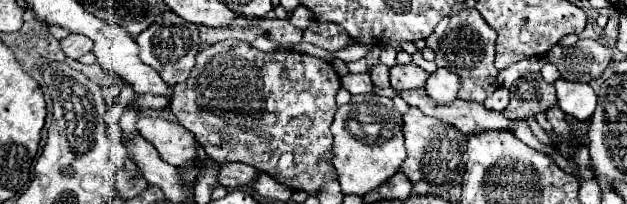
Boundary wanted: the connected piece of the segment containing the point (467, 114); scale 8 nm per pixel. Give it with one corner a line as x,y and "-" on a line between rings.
424,89
422,91
402,91
400,97
408,105
420,107
420,111
424,115
440,119
464,135
480,133
480,131
488,131
488,129
510,129
510,123
502,113
486,109
480,103
466,103
460,99
450,105
438,105
434,99
428,97
428,93

